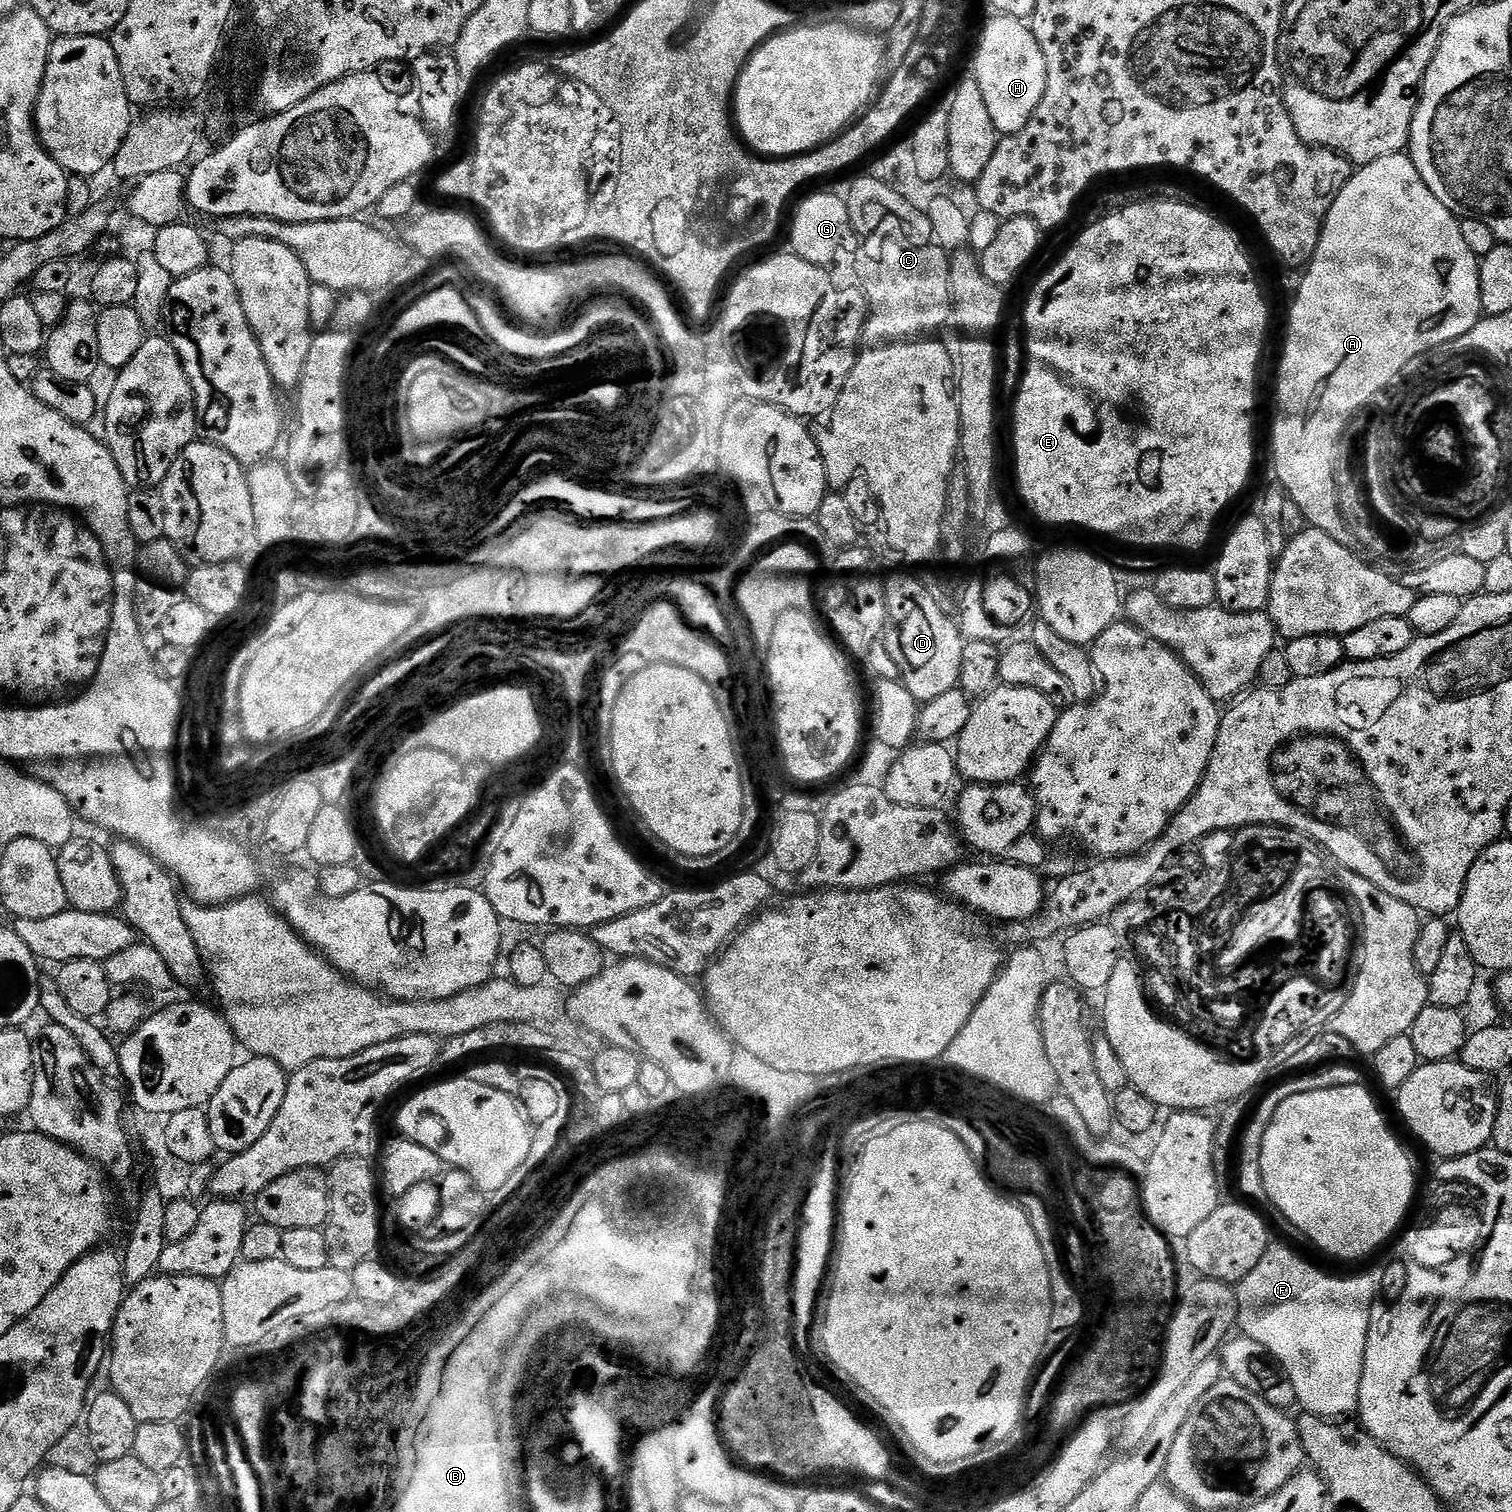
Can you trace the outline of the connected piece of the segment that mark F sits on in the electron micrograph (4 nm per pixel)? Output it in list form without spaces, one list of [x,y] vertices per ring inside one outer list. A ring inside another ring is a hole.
[[[1269,1247],[1262,1262],[1258,1262],[1258,1266],[1254,1266],[1236,1288],[1239,1331],[1266,1346],[1268,1353],[1284,1367],[1290,1382],[1294,1382],[1296,1404],[1305,1413],[1323,1418],[1351,1417],[1358,1409],[1358,1390],[1362,1386],[1366,1334],[1370,1330],[1376,1283],[1370,1274],[1348,1276],[1345,1280],[1340,1276],[1327,1276],[1302,1257],[1295,1256],[1291,1247],[1283,1247]]]

